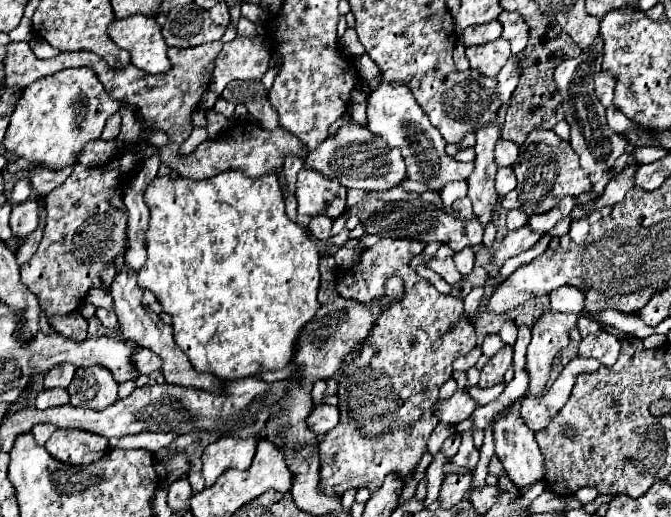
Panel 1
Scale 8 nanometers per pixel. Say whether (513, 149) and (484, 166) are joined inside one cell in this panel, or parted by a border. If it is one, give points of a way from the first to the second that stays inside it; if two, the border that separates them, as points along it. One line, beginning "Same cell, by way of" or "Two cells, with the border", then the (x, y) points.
Two cells, with the border (498, 167), (494, 157), (494, 147), (497, 145), (497, 142), (501, 138)

